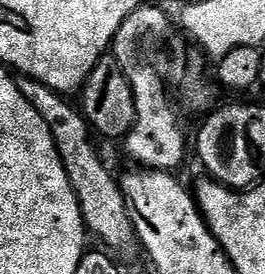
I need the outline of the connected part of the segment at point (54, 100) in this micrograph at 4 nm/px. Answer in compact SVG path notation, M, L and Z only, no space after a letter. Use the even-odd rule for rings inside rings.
M22 77L20 84L23 95L30 100L32 107L36 107L36 111L40 111L40 119L44 119L44 123L48 123L52 131L54 142L62 156L64 171L68 171L72 191L76 191L76 199L80 203L80 211L87 230L93 236L95 233L107 245L103 246L115 254L126 253L130 248L135 248L134 224L122 194L119 178L110 174L110 169L106 166L101 151L98 150L99 142L90 128L90 122L75 106L73 109L66 102L69 100L63 94L52 91L52 87L30 77Z

